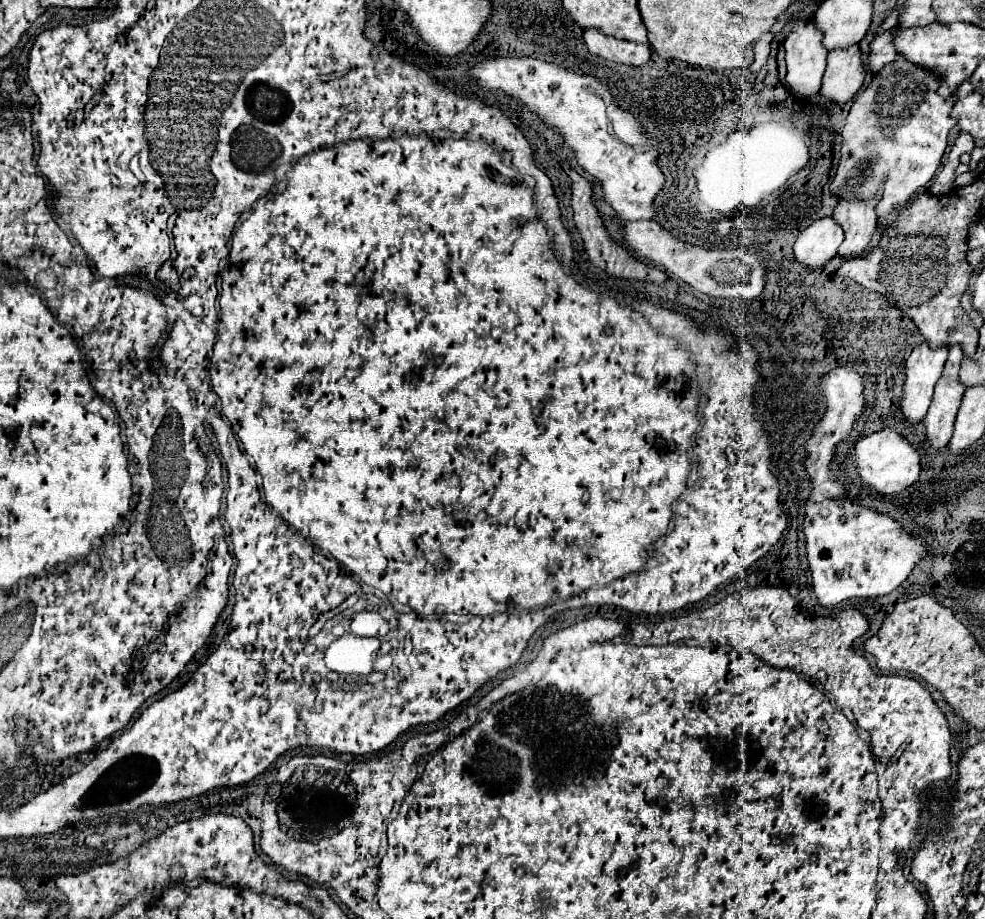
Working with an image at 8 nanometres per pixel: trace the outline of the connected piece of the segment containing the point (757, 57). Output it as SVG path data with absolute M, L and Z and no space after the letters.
M766 33L757 39L754 44L754 61L753 65L749 67L749 71L759 71L763 65L765 65L765 61L767 61L767 57L769 57L771 48L770 43L773 40L773 36L771 33Z

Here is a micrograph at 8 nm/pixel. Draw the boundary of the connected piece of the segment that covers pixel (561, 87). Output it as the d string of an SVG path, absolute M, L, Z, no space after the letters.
M531 57L485 59L469 71L469 77L477 79L481 87L499 89L499 91L519 99L529 111L537 113L547 125L555 127L565 137L569 147L573 147L573 151L577 153L579 165L587 173L591 173L593 177L597 177L601 181L603 191L605 191L605 201L617 211L617 217L621 221L655 219L653 199L665 185L665 175L657 165L661 149L659 149L657 141L643 129L643 125L629 111L623 111L621 107L617 107L617 103L613 101L613 95L605 83L601 83L593 75L581 75L581 73L575 73L573 69L563 69L563 67L557 67L555 63L547 63L547 61L539 61L539 59L531 59Z

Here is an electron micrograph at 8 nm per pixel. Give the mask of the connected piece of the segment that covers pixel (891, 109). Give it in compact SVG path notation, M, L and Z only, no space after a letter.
M897 57L893 63L885 65L871 79L869 87L853 103L849 117L847 117L847 125L843 129L841 161L837 167L837 175L831 181L833 195L837 195L839 199L847 199L847 201L871 199L881 185L883 199L877 205L877 215L879 219L891 219L893 209L905 207L911 195L933 179L935 169L939 167L941 157L947 147L947 135L957 125L957 119L949 117L957 101L957 93L945 99L937 93L939 85L941 85L939 77L933 77L933 73L929 73L927 69L921 69L919 65L909 65L905 57Z

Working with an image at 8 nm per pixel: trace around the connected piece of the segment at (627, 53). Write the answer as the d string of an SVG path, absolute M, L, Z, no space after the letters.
M585 31L583 35L587 49L593 55L599 55L603 59L615 61L615 63L625 63L625 65L645 65L651 59L651 47L641 45L635 41L625 41L617 37L609 37L601 31Z

